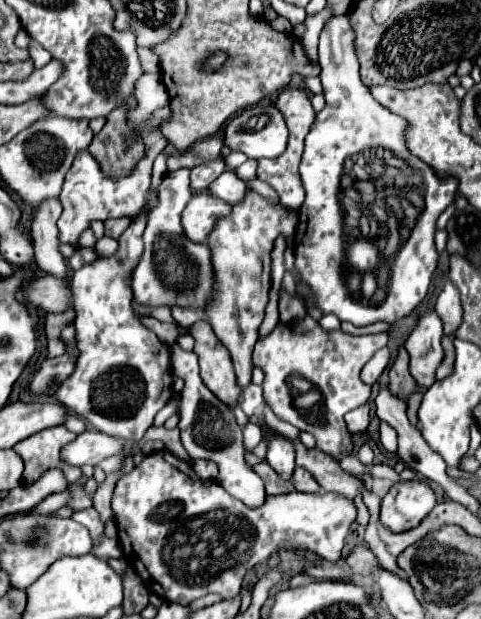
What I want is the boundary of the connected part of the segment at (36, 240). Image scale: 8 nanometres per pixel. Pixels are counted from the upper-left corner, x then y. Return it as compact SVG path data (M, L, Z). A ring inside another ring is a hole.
M59 200L43 202L33 216L31 238L35 246L35 266L45 274L67 280L69 268L63 254L59 252L59 230L57 230L59 216L61 216Z

